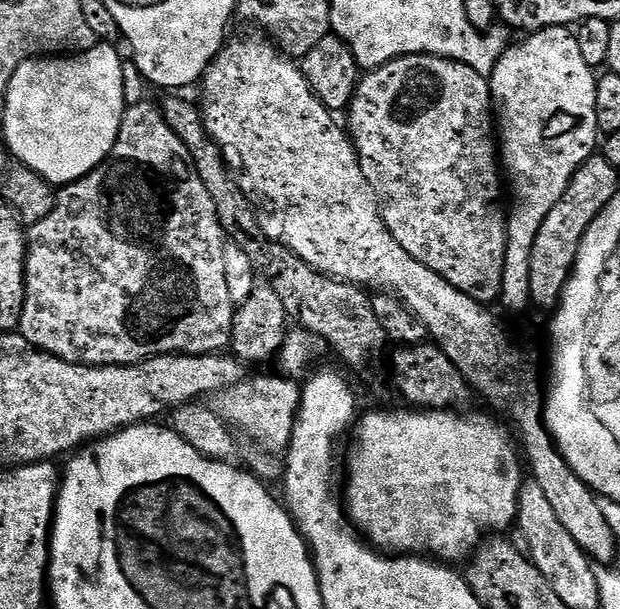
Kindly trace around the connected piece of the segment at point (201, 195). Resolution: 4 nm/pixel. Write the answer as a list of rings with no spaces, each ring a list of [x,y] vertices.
[[[144,101],[128,106],[121,117],[117,141],[103,164],[93,168],[84,179],[66,184],[56,194],[53,213],[49,213],[45,221],[30,224],[27,231],[27,292],[18,334],[45,353],[86,367],[128,367],[130,363],[143,363],[158,355],[213,355],[226,352],[231,346],[237,306],[229,297],[229,284],[225,281],[227,245],[213,197],[209,197],[209,189],[205,189],[191,156],[187,154],[185,141],[169,129],[162,110],[156,104],[154,107],[150,101]]]

